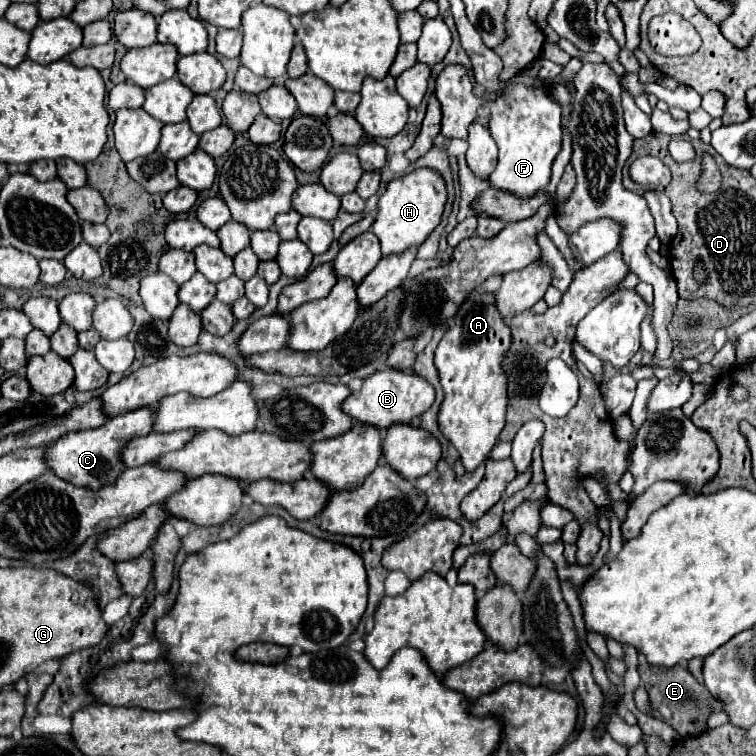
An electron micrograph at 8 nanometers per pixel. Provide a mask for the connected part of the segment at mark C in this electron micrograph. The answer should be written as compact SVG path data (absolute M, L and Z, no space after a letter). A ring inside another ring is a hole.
M139 408L133 412L125 412L119 416L113 416L107 420L103 426L93 428L93 430L81 430L81 432L71 432L57 442L53 442L47 448L47 466L51 472L71 484L99 490L105 484L115 482L115 476L123 472L123 464L119 460L119 450L131 440L139 436L147 436L151 432L151 424L155 420L155 414L151 408Z

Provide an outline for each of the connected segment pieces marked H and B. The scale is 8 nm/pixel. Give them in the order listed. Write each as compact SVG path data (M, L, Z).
M419 168L403 178L391 180L385 194L377 202L377 216L371 226L371 232L379 238L381 254L399 254L411 246L421 246L425 238L441 222L443 206L447 200L447 190L443 178L429 168Z
M387 368L383 372L375 372L369 378L365 378L363 388L359 392L351 392L351 396L343 400L341 410L353 420L359 420L363 424L373 424L375 428L385 430L391 424L411 424L415 416L427 412L433 400L435 400L435 390L427 380L415 376L413 372Z

